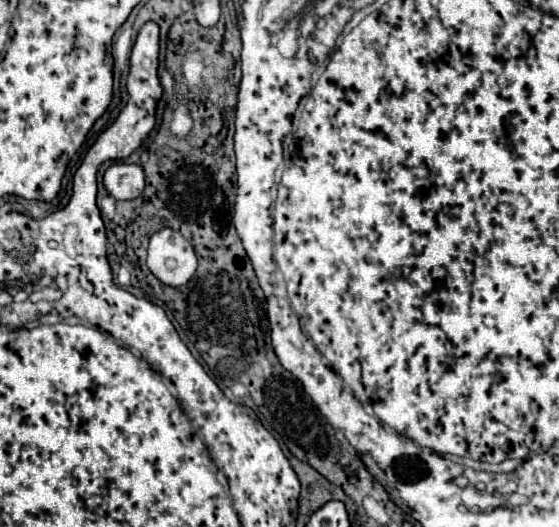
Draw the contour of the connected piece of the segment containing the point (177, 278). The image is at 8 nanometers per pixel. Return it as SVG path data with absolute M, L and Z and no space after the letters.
M168 227L150 237L146 263L152 275L170 287L186 285L198 265L192 245Z

